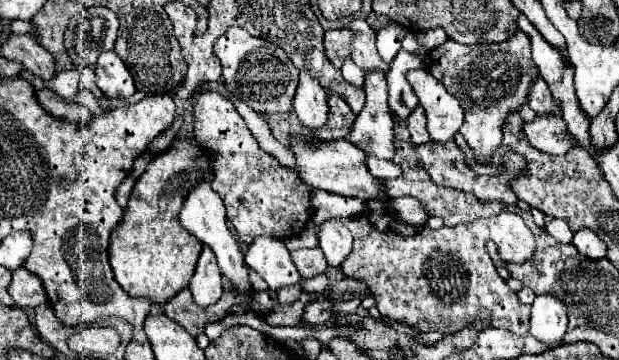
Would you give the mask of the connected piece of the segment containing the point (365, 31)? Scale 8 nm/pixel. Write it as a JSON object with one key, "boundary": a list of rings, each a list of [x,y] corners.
{"boundary":[[[353,20],[349,24],[349,30],[355,34],[353,42],[351,42],[351,58],[353,62],[367,70],[373,68],[383,68],[389,70],[389,66],[379,58],[377,48],[375,48],[375,30],[371,30],[371,26],[365,20]]]}

